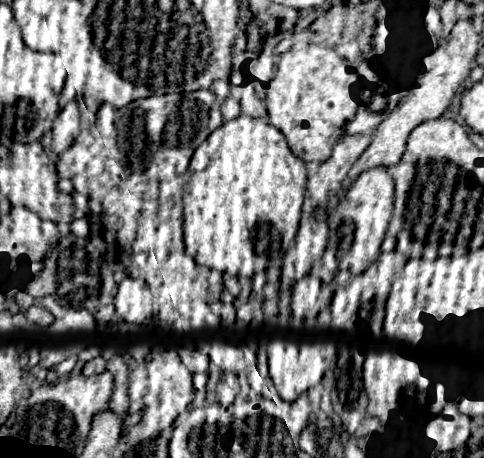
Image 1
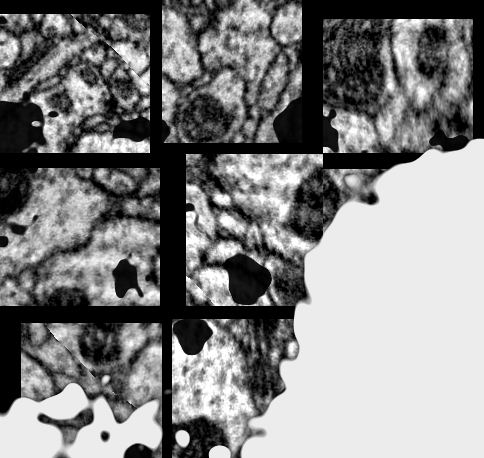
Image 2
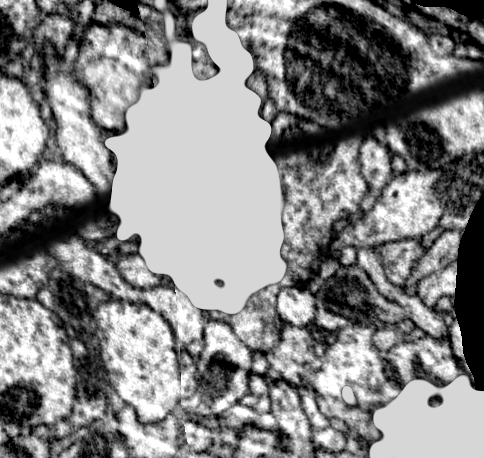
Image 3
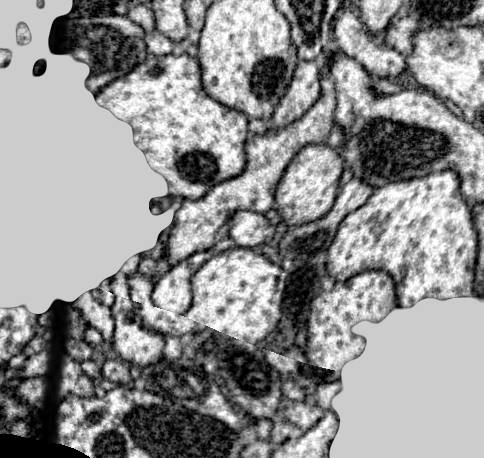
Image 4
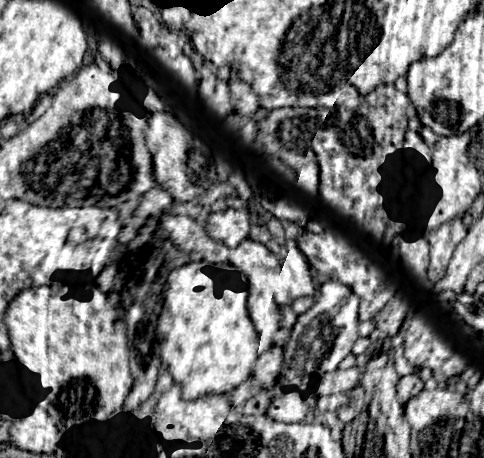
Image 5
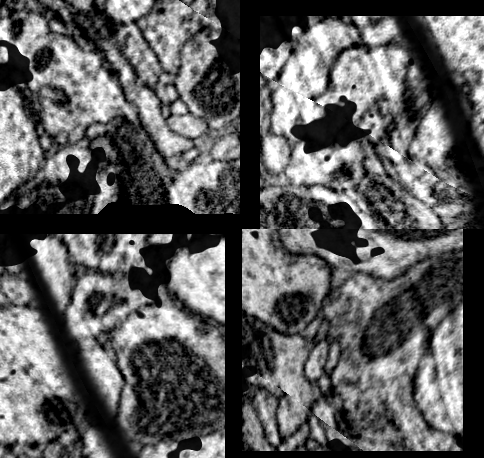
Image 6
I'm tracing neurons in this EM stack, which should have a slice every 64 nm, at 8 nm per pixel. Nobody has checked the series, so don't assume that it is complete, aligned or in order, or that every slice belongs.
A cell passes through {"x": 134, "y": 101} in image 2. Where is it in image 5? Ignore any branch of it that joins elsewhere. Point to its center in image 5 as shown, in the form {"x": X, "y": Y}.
{"x": 476, "y": 315}

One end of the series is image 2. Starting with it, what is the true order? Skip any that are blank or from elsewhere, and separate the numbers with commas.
2, 6, 5, 3, 1, 4

